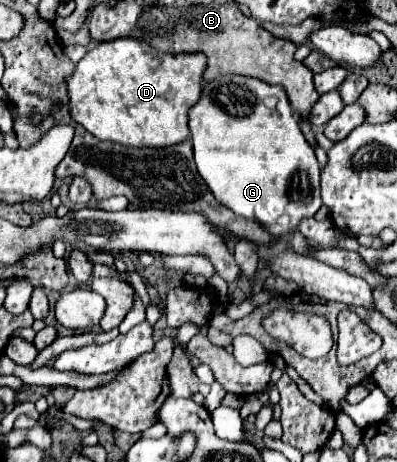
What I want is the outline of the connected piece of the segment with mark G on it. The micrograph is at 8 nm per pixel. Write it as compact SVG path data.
M219 77L211 83L203 81L201 99L189 109L189 129L195 151L197 171L215 195L215 199L233 213L253 219L275 237L287 237L299 231L299 223L313 217L321 207L319 195L319 163L313 147L305 141L299 121L293 115L285 89L269 85L253 77Z

